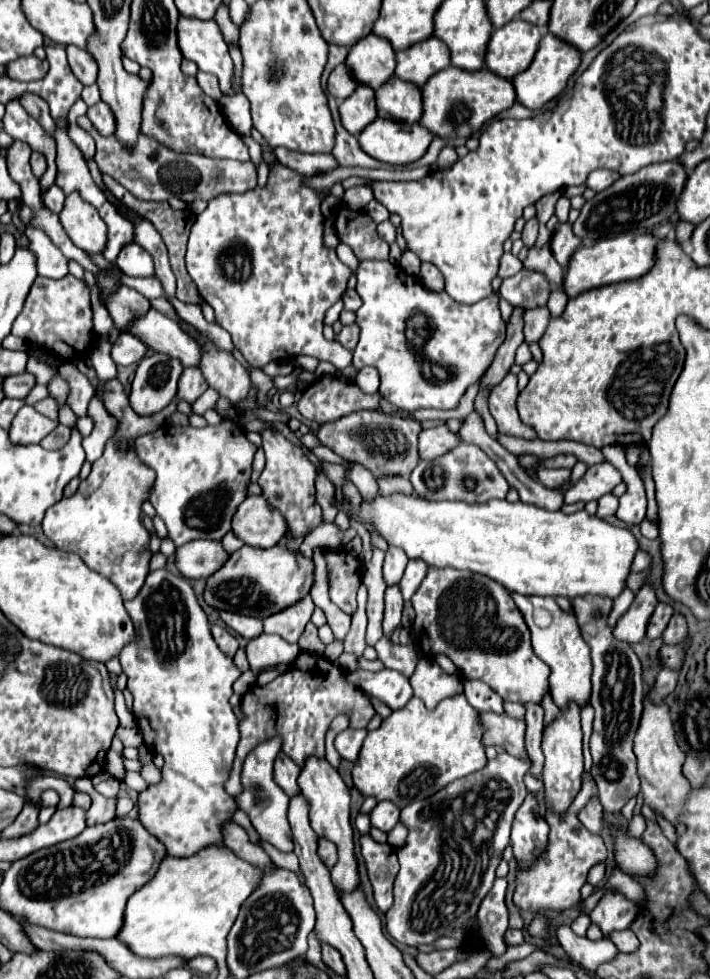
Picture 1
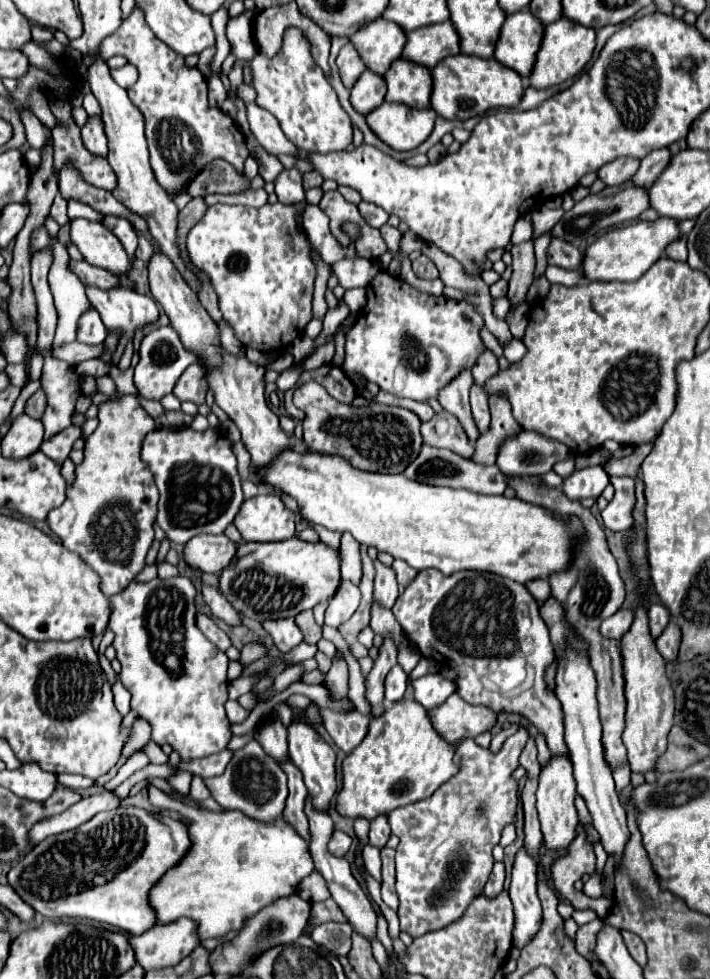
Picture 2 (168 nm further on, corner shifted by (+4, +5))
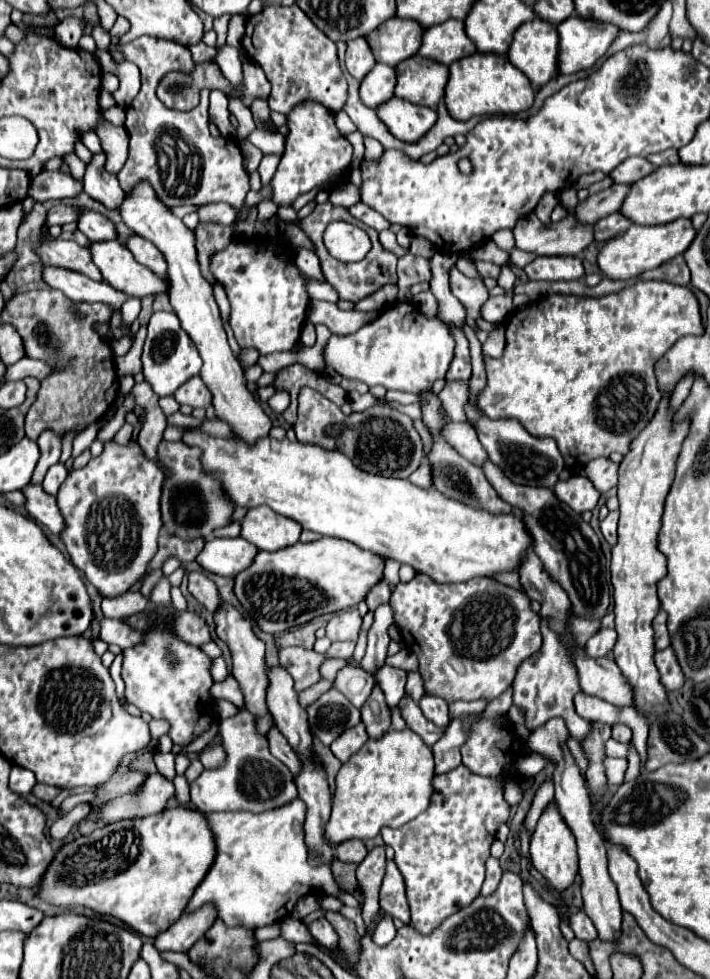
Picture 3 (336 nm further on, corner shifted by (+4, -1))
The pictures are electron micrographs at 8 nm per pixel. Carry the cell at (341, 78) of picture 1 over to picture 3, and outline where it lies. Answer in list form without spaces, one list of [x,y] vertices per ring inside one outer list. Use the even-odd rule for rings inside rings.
[[[365,36],[347,42],[345,64],[347,64],[347,70],[349,70],[357,80],[363,80],[365,74],[377,64]]]

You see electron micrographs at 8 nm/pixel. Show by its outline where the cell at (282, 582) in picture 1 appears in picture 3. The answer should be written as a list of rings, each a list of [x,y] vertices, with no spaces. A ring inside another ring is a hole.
[[[321,538],[309,544],[297,542],[277,552],[259,552],[253,564],[237,574],[235,596],[263,632],[279,634],[317,616],[357,606],[383,580],[383,568],[385,558],[361,550],[353,542],[341,542],[341,538]]]

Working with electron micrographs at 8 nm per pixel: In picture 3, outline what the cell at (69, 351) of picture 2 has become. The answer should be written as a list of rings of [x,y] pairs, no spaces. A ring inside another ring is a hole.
[[[23,358],[11,366],[7,366],[7,372],[5,372],[5,378],[1,380],[1,384],[7,384],[7,382],[15,382],[15,380],[23,380],[27,376],[35,376],[39,380],[47,378],[47,374],[51,374],[53,368],[45,366],[43,362],[37,362],[33,358]]]

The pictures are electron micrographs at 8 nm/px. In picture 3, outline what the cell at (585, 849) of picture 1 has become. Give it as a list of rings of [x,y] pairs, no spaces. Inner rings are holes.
[[[579,910],[579,912],[575,912],[575,914],[571,916],[569,926],[573,928],[573,932],[575,932],[575,936],[577,936],[579,940],[593,942],[593,940],[597,938],[597,930],[595,930],[591,918],[589,918],[583,910]]]

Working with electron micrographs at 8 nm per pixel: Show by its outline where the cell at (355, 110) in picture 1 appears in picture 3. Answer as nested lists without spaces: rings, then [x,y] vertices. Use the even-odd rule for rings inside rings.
[[[375,64],[375,68],[361,82],[361,100],[369,108],[377,108],[393,96],[397,84],[395,68],[387,64]]]

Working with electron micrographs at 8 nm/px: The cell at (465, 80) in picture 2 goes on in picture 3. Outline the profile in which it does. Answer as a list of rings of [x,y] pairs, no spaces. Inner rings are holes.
[[[475,52],[449,66],[449,82],[445,88],[445,104],[453,118],[469,120],[481,114],[517,114],[533,106],[533,88],[529,78],[517,70],[505,54]]]

